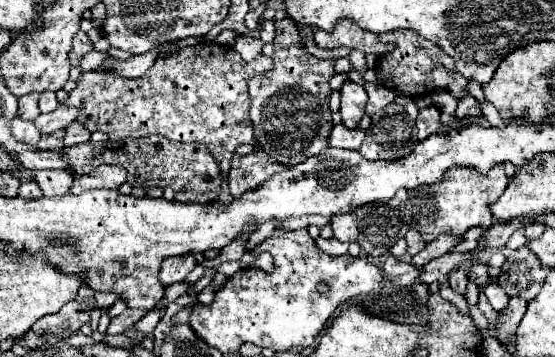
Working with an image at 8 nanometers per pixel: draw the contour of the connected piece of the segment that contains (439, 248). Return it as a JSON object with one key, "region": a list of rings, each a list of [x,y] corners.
{"region":[[[440,236],[440,238],[436,238],[436,240],[432,240],[430,244],[426,244],[426,248],[424,248],[422,252],[418,252],[416,256],[412,256],[410,262],[416,264],[416,266],[424,266],[424,264],[428,264],[430,260],[446,254],[456,242],[458,242],[456,236]]]}

